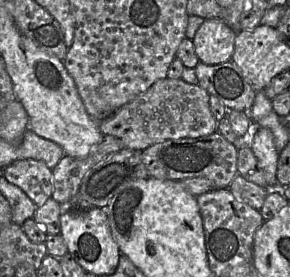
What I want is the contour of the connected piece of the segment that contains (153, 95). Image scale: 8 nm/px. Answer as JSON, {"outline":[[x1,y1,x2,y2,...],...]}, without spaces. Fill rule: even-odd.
{"outline":[[166,77,100,121,99,130,104,136,118,138,124,148,140,151,166,140,203,137,217,132,218,121,210,110,209,100,210,94,198,84]]}

